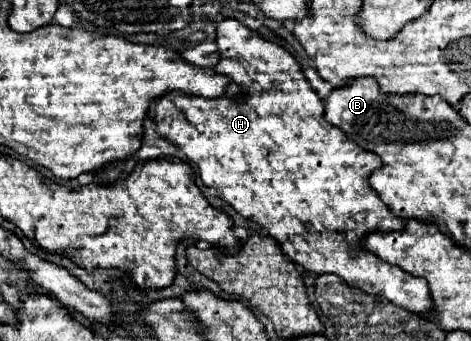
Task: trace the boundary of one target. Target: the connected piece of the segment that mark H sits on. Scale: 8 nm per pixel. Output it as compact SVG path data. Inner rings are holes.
M225 18L217 24L215 44L219 48L219 62L213 66L213 70L231 78L241 88L241 96L171 96L169 100L175 108L183 112L183 116L155 118L155 126L165 136L165 140L177 146L189 160L199 166L205 186L215 188L217 196L231 204L243 218L249 218L265 228L269 236L279 242L283 254L295 264L301 264L305 270L315 274L337 274L349 286L357 286L369 294L383 294L393 304L411 312L431 312L433 304L427 282L423 278L415 278L401 268L389 266L377 256L355 248L355 244L369 232L401 230L405 224L405 220L397 218L367 184L369 174L381 166L381 158L359 148L337 126L323 120L323 104L307 82L303 82L301 86L293 86L293 78L305 78L301 76L303 72L297 60L283 46L265 40L255 30L243 26L237 18ZM259 80L291 80L291 90L277 90L273 88L273 84L265 88L263 84L259 84Z

